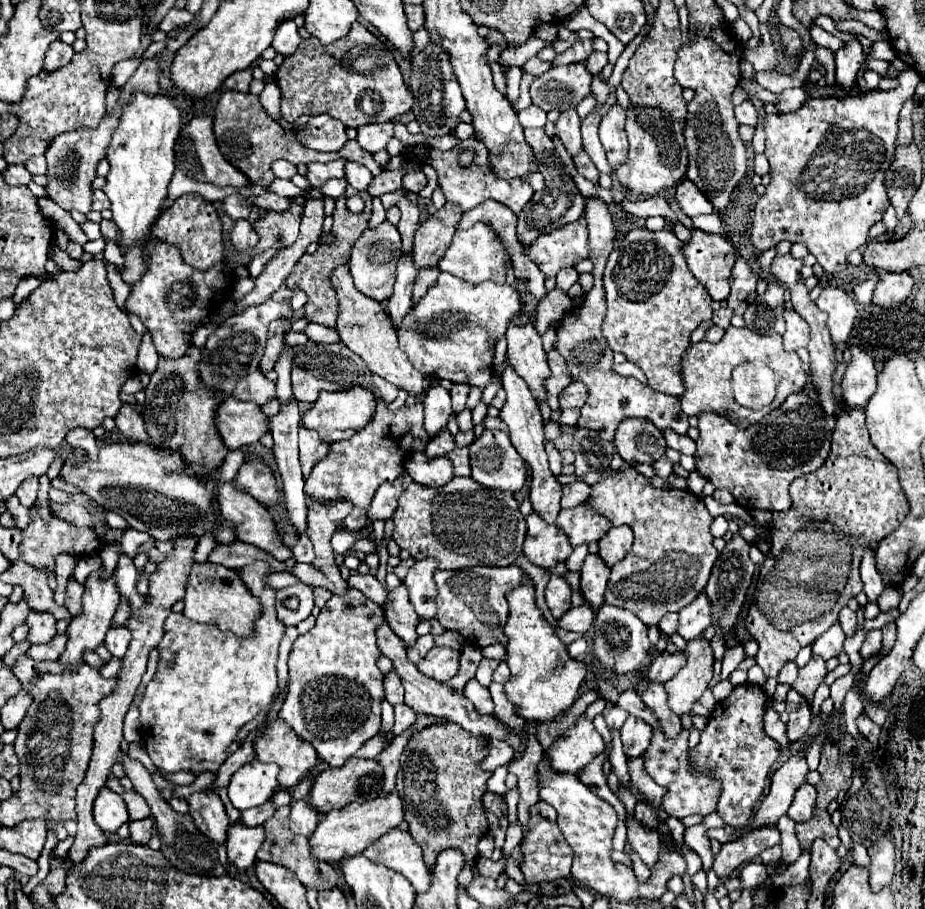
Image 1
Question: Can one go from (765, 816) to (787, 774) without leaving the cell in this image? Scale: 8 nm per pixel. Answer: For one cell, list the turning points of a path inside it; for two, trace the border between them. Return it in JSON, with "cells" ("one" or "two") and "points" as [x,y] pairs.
{"cells":"one","points":[[780,796]]}

